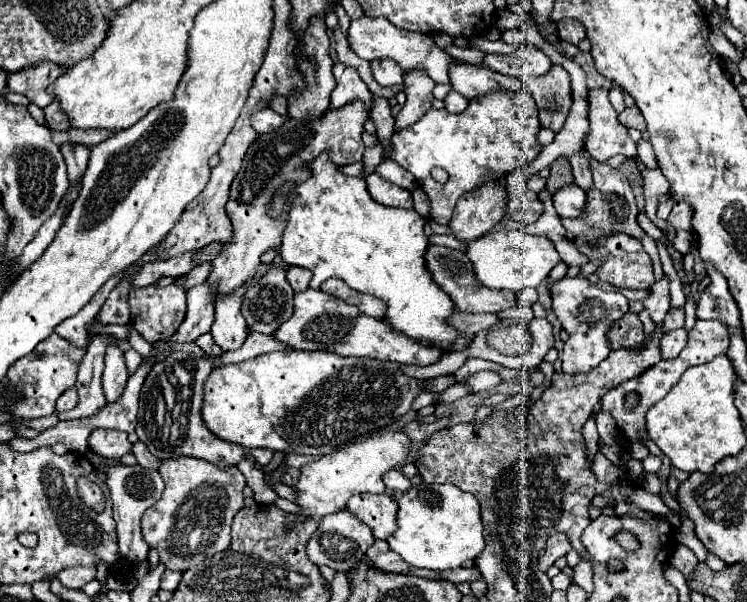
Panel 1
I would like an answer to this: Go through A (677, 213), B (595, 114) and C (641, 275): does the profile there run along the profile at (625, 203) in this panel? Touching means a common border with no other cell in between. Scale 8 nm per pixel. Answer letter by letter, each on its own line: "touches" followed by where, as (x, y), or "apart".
A: apart
B: touches (597, 160)
C: touches (642, 246)

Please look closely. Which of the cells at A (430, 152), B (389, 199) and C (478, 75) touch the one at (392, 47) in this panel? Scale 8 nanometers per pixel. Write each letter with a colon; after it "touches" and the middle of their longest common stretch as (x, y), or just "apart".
A: apart
B: apart
C: touches (448, 71)

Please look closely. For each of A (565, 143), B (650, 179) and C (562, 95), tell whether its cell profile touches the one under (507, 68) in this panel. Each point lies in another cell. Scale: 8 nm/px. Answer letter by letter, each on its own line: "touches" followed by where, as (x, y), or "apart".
A: touches (540, 49)
B: apart
C: touches (537, 75)

